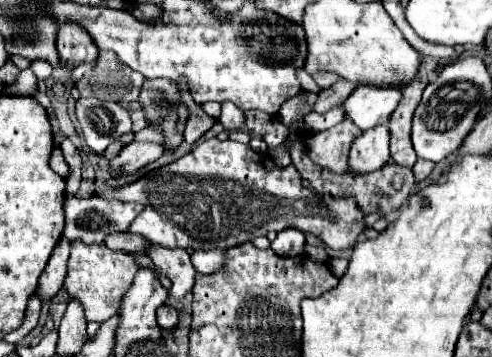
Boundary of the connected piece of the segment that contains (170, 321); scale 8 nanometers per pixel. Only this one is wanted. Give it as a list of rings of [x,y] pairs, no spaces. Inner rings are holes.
[[[161,305],[161,307],[157,309],[157,325],[159,325],[161,329],[173,329],[173,327],[177,325],[177,321],[179,321],[179,313],[177,313],[173,307]]]

